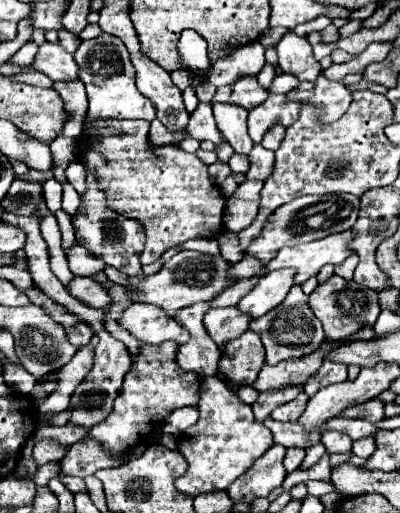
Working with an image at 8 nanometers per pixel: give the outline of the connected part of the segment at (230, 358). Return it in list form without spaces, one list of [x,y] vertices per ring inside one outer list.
[[[246,331],[224,347],[220,375],[238,385],[252,385],[264,365],[264,345],[258,333]]]

